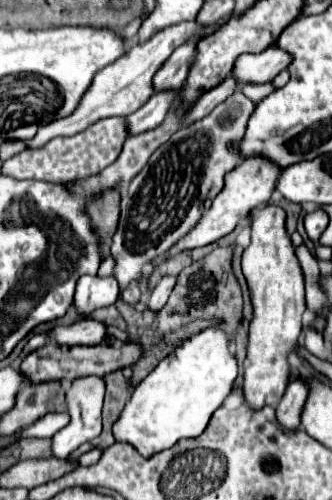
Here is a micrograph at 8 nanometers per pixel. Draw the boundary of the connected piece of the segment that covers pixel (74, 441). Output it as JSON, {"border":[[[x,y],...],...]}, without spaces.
{"border":[[[86,376],[80,380],[74,380],[70,390],[66,390],[68,400],[68,412],[70,412],[70,424],[54,434],[52,438],[52,456],[54,458],[68,458],[78,446],[84,442],[94,440],[102,432],[102,400],[104,400],[104,380],[98,376]]]}

